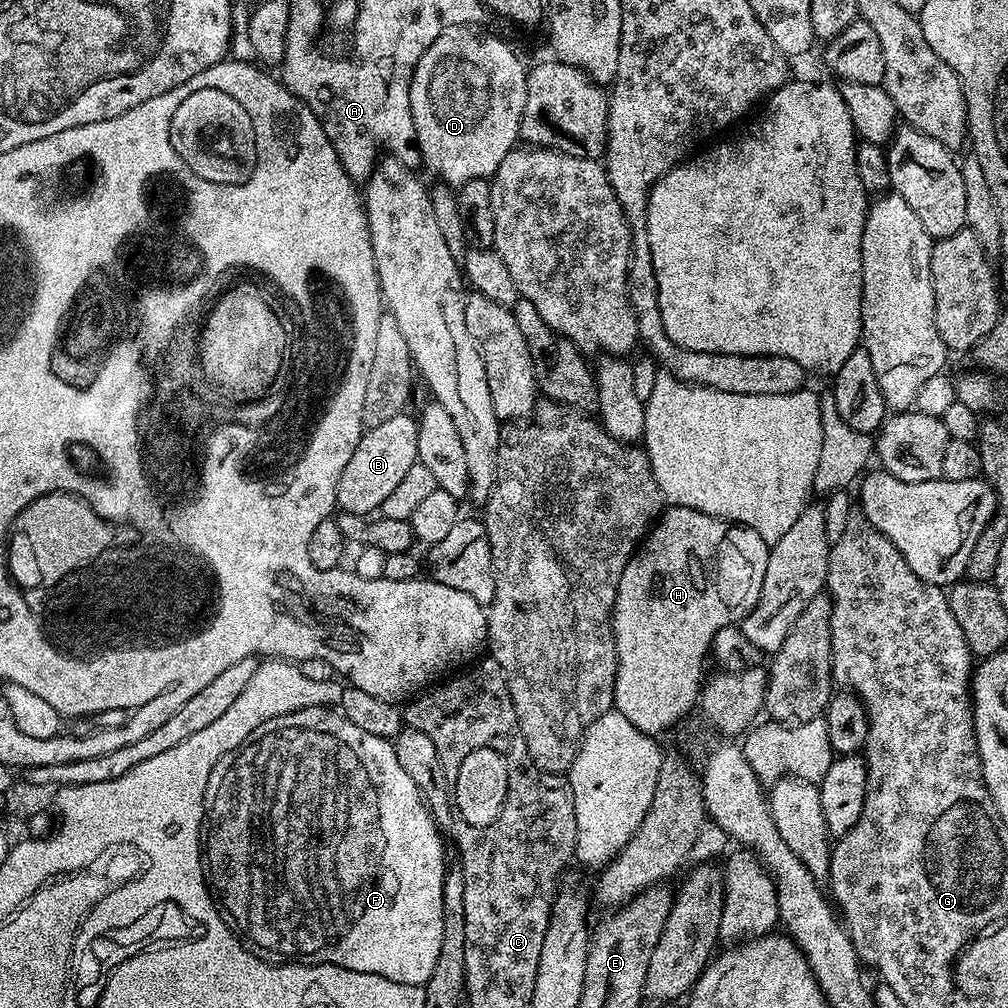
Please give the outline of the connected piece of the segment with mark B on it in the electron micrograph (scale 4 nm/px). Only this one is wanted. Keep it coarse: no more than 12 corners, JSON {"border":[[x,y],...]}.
{"border":[[417,417],[360,437],[336,507],[375,513],[418,463]]}

